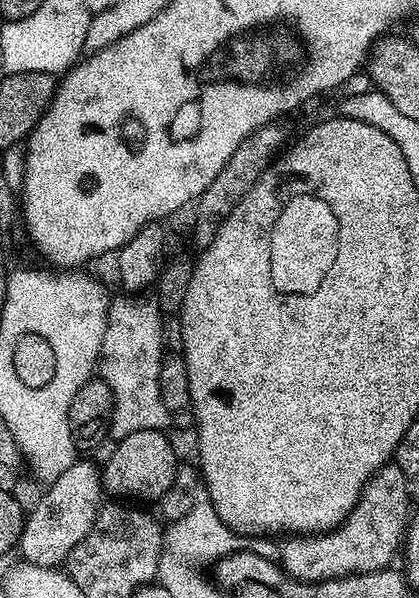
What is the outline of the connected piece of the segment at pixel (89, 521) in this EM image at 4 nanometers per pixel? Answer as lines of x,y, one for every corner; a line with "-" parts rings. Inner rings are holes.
64,472
62,476
49,483
46,488
48,490
37,502
34,510
27,513
18,550
31,566
43,569
61,567
67,561
70,551
92,530
95,519
90,517
88,508
78,508
72,480
74,478

